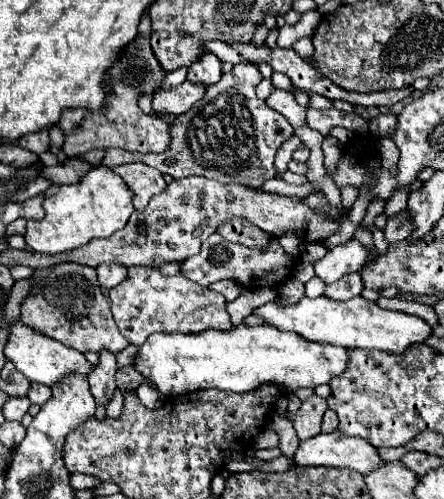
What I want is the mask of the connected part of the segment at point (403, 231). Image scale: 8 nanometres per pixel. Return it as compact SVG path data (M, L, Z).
M405 210L405 212L389 218L383 232L385 232L385 238L389 242L397 242L397 240L405 240L407 236L411 236L413 234L413 228L415 226L413 226L413 222L409 218L409 212Z

